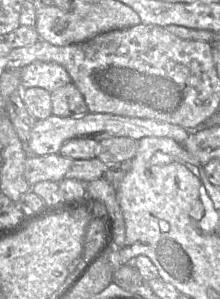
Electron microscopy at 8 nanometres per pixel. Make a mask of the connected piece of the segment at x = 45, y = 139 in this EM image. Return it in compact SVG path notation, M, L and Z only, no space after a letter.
M86 113L82 116L59 117L51 115L46 119L35 122L27 141L26 150L28 155L45 156L58 154L61 146L74 138L89 138L101 141L113 137L128 137L139 140L143 137L168 137L183 145L189 136L185 128L157 121L153 119L125 117L108 113Z

